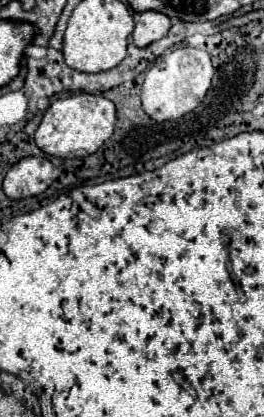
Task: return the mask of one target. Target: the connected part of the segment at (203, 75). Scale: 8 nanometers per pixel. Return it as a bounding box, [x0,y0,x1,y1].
[141,48,213,122]

